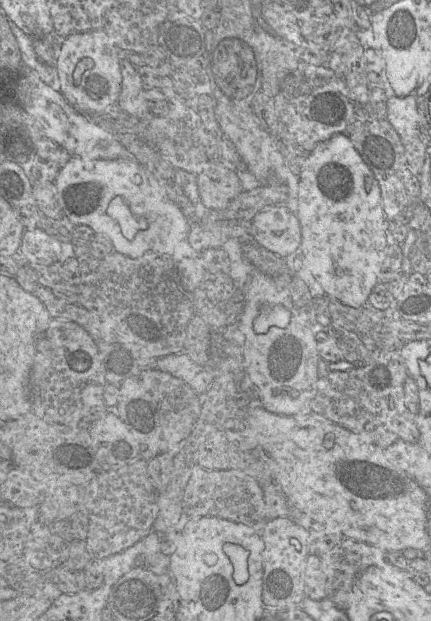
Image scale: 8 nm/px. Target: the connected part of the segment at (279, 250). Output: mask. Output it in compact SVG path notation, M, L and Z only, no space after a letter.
M284 205L270 206L252 220L255 244L279 257L287 257L301 246L302 228L297 214Z

